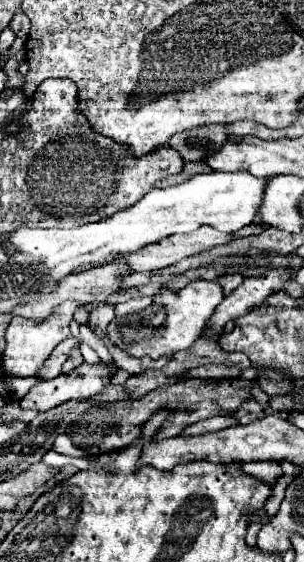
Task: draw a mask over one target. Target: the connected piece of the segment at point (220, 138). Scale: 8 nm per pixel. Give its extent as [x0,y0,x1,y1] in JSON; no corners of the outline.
[168,125,228,161]

